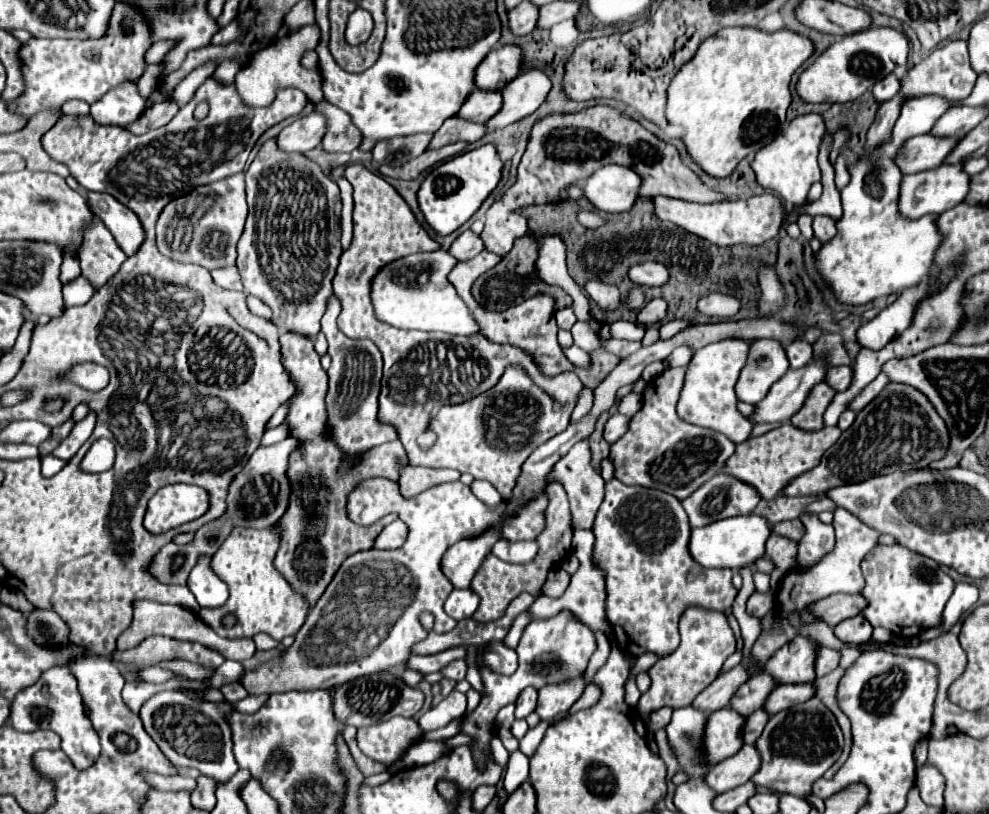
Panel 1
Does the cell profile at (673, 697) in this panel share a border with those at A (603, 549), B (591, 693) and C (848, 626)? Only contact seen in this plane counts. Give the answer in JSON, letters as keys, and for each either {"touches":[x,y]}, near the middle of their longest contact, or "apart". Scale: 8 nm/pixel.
{"A":{"touches":[678,625]},"B":"apart","C":"apart"}

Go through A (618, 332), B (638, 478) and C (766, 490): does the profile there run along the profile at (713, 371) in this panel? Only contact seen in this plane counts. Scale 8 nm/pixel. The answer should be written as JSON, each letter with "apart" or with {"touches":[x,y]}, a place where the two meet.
{"A":"apart","B":{"touches":[697,424]},"C":{"touches":[744,440]}}

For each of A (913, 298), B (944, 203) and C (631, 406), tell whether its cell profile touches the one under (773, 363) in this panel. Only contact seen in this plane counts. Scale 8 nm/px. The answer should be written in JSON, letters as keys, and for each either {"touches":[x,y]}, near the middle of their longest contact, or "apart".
{"A":"apart","B":"apart","C":"apart"}

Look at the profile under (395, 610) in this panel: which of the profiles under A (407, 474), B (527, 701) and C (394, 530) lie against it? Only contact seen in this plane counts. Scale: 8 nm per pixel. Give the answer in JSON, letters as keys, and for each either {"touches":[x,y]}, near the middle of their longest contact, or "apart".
{"A":{"touches":[424,489]},"B":"apart","C":{"touches":[404,541]}}

